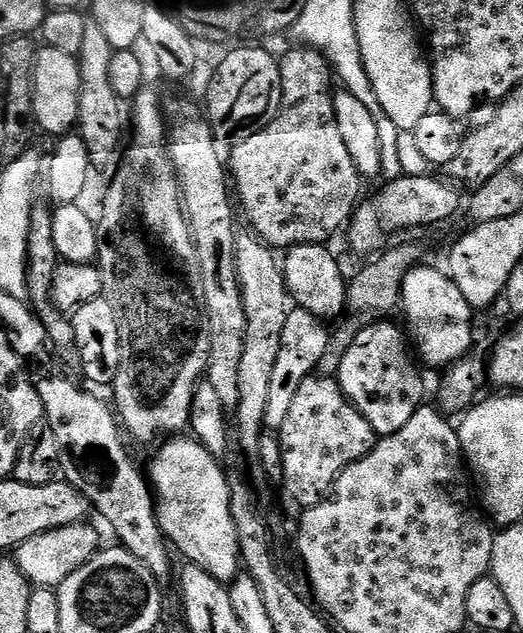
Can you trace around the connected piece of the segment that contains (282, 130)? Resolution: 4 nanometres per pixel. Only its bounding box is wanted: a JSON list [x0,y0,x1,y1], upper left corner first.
[230,46,362,249]

